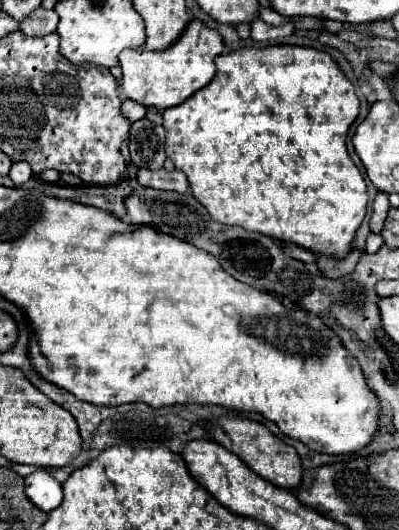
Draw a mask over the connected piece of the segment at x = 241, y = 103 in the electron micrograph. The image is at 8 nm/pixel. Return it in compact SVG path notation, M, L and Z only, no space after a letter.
M271 45L271 47L261 47L261 49L243 47L243 49L237 49L235 53L219 55L215 59L215 65L217 65L217 75L209 85L199 89L181 105L163 111L163 127L167 131L165 153L175 163L175 167L187 175L187 181L197 201L209 211L211 219L217 223L239 225L243 229L257 231L279 241L289 241L315 255L329 255L337 259L347 257L349 251L353 249L351 243L355 239L355 233L367 215L365 179L361 177L359 169L351 161L347 153L347 145L345 145L347 131L359 115L359 99L355 95L353 83L341 73L341 69L337 67L337 63L331 59L329 53L309 49L309 47L297 47L297 45Z

